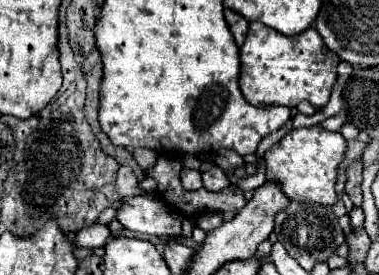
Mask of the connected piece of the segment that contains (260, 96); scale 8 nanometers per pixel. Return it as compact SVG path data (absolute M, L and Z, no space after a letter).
M253 21L249 23L249 31L239 51L239 57L239 89L243 97L255 107L285 105L293 109L301 101L309 101L313 107L325 107L337 81L339 57L325 47L315 27L309 27L299 35L287 37L259 21Z

